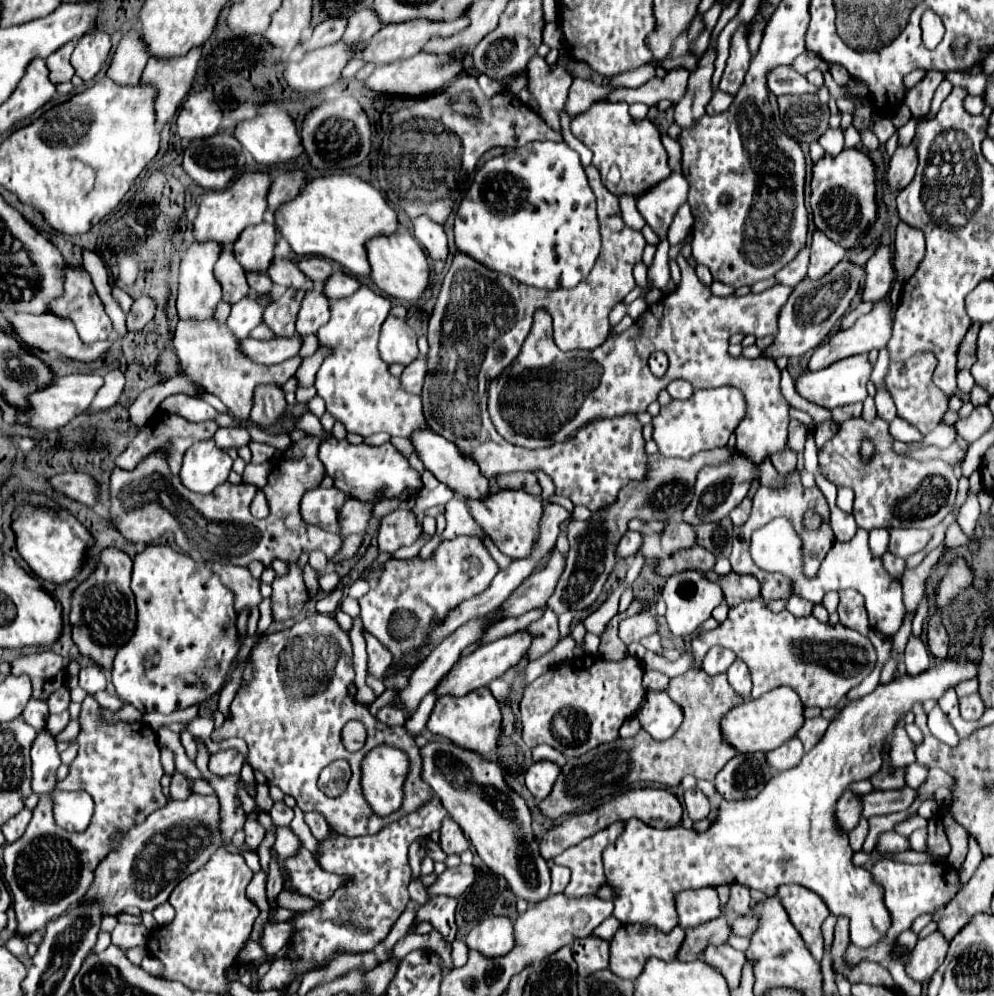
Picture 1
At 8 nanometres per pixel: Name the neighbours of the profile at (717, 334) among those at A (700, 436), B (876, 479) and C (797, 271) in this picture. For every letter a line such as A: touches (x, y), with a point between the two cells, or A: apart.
A: touches (728, 386)
B: apart
C: touches (785, 285)

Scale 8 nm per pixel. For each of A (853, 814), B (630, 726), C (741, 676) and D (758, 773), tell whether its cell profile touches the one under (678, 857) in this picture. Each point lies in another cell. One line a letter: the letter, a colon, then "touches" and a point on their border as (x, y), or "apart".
A: touches (837, 816)
B: apart
C: apart
D: touches (753, 796)

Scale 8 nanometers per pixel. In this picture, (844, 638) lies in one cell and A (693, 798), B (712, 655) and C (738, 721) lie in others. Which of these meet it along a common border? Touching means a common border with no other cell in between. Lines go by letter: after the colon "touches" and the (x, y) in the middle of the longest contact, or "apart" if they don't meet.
A: apart
B: touches (720, 646)
C: touches (781, 686)

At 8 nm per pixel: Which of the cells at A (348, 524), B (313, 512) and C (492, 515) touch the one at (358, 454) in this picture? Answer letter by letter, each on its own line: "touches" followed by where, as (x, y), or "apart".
A: touches (359, 499)
B: touches (340, 490)
C: apart

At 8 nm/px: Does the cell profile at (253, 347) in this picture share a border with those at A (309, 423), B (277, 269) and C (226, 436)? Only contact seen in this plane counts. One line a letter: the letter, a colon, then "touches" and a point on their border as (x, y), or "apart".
A: apart
B: apart
C: apart

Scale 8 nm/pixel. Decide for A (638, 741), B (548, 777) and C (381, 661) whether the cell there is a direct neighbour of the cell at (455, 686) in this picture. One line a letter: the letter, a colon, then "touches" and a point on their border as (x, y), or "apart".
A: apart
B: apart
C: apart

